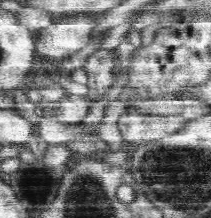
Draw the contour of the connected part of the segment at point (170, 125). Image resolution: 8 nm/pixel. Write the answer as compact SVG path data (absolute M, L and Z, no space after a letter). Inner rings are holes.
M128 107L118 117L120 133L128 147L140 145L143 141L158 139L176 131L186 119L172 115L140 115L134 107Z

